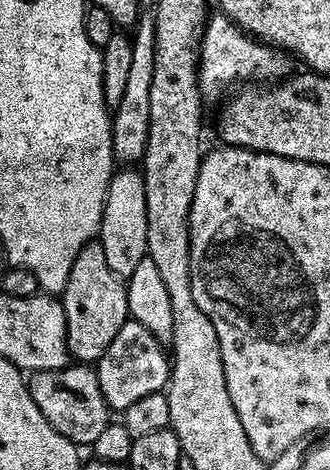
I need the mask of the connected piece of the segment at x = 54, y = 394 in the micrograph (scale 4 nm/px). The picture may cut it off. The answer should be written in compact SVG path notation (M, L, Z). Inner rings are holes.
M67 365L55 371L36 371L29 376L32 401L44 413L48 425L56 429L68 442L91 445L112 423L112 410L100 391L95 368L90 365Z

